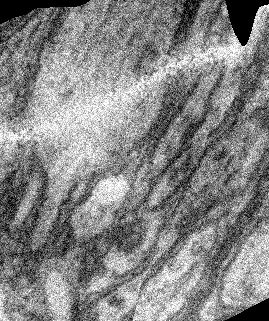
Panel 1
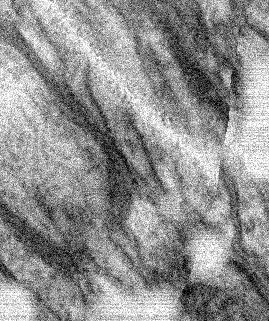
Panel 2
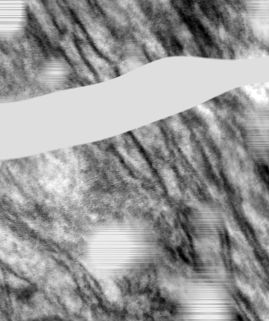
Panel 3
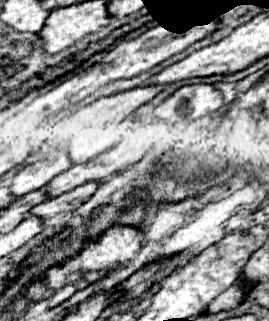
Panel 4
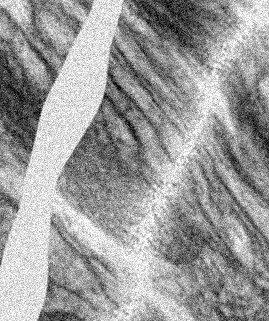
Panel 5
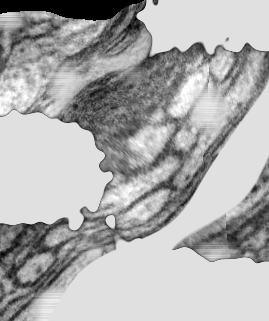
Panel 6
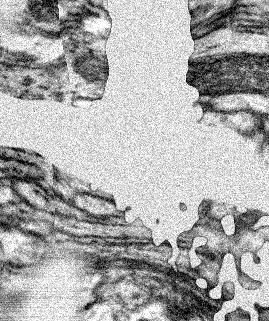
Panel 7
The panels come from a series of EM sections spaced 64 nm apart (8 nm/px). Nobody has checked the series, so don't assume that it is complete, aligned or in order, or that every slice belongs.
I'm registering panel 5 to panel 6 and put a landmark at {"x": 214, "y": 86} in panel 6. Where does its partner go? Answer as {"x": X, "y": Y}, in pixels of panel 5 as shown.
{"x": 126, "y": 78}

